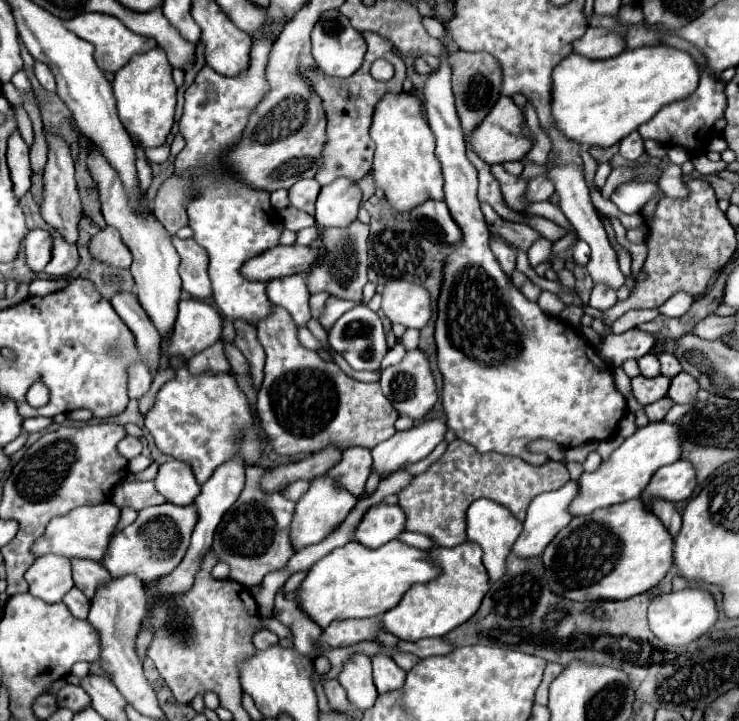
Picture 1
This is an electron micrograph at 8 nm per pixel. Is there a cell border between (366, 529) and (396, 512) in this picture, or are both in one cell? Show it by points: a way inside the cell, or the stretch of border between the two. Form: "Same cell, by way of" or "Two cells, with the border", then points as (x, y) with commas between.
Same cell, by way of (367, 525)

